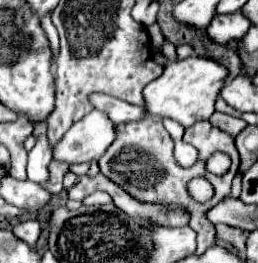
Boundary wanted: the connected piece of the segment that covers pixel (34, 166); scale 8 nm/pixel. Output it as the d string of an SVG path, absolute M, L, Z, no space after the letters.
M35 124L35 132L39 134L39 140L35 148L29 152L29 164L27 164L27 178L43 184L49 178L49 164L51 164L51 152L47 146L47 136L45 136L45 124Z

